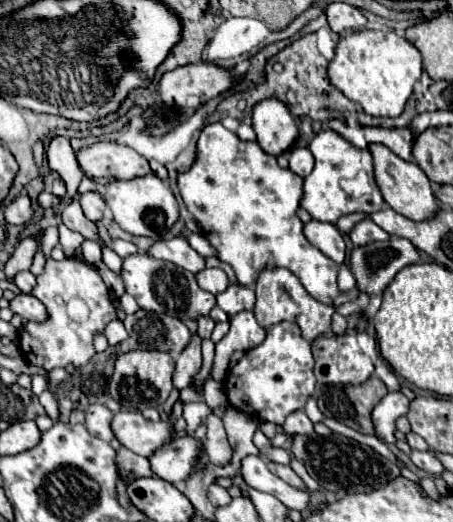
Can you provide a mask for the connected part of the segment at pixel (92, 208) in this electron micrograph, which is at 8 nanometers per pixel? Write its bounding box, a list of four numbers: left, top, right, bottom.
[79,193,107,221]

